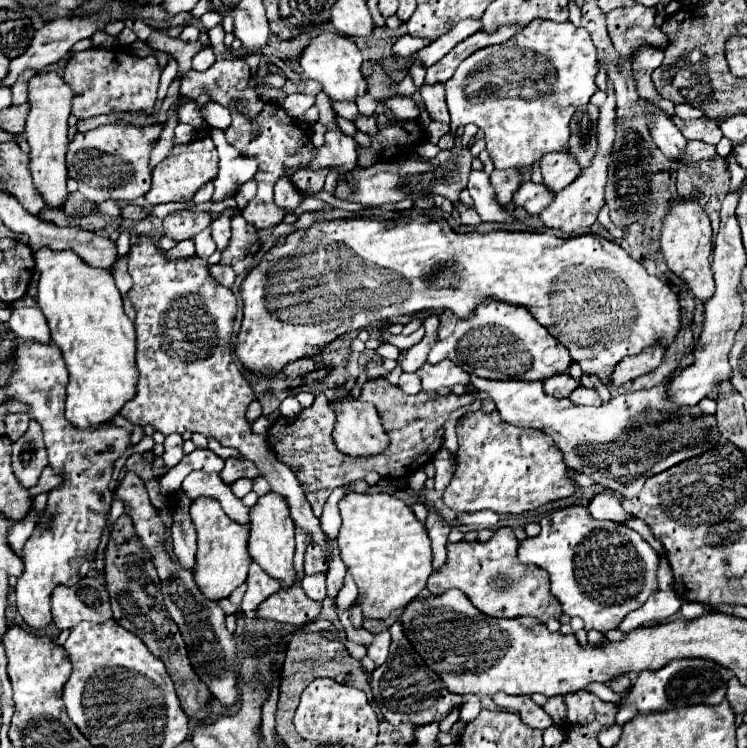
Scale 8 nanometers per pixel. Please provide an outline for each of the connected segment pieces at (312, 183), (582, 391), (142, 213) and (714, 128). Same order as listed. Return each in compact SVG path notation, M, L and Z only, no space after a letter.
M299 169L293 173L291 181L299 187L299 191L303 191L305 195L313 195L317 191L323 189L323 183L325 183L325 177L327 177L329 169Z
M577 387L569 399L575 403L575 405L593 405L593 407L599 407L601 405L601 399L597 395L597 391L593 389L585 389L585 387Z
M129 203L129 205L125 205L125 207L121 209L121 217L131 219L131 221L139 221L139 219L143 219L143 217L149 217L149 211L143 209L143 207L139 207L139 205Z
M673 117L673 123L677 125L677 129L683 133L683 137L685 137L687 141L699 139L699 141L717 145L719 139L723 137L723 133L715 120L702 117L691 119L691 121L683 121L683 119L679 119L679 117Z

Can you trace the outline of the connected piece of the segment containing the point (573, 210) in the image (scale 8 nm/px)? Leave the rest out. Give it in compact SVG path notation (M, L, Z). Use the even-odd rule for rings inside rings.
M609 83L607 87L607 101L599 107L599 125L597 125L597 139L599 139L599 147L597 153L593 157L593 163L563 191L555 193L553 201L545 207L545 211L539 215L541 221L545 223L545 227L549 229L557 229L565 235L571 235L573 231L581 229L581 227L589 227L595 223L597 219L597 211L601 209L603 201L603 189L607 183L607 167L609 167L609 151L613 147L613 119L615 119L615 99L613 99L613 87Z

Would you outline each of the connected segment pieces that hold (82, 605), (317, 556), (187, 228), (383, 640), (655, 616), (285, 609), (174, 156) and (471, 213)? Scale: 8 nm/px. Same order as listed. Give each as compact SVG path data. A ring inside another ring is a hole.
M83 577L73 587L57 585L51 595L51 613L59 629L73 629L79 621L103 623L111 617L109 593L95 577Z
M309 545L305 551L305 573L313 575L319 571L327 571L327 563L325 559L321 559L321 549L317 545Z
M175 211L163 219L163 233L175 241L193 239L211 223L209 213L193 211Z
M383 631L379 635L375 635L373 643L369 645L369 657L375 661L375 665L383 665L385 659L387 659L387 653L389 653L389 633Z
M657 591L653 593L643 607L631 611L619 625L621 631L629 633L637 627L645 627L645 625L655 625L661 623L669 617L673 617L679 609L681 609L681 599L677 597L675 591Z
M301 587L281 589L269 595L255 609L255 617L259 619L273 619L289 625L311 623L319 617L319 613L321 613L321 603L309 599Z
M209 130L202 131L202 135L193 135L191 143L175 143L169 157L165 157L155 169L153 169L153 187L145 195L145 201L149 205L157 203L169 203L169 201L191 201L195 191L217 177L217 149L209 137Z
M459 201L455 209L459 211L461 223L467 223L467 225L479 225L479 223L481 223L481 219L479 219L479 215L477 215L477 211L475 211L473 207L465 207L465 205Z

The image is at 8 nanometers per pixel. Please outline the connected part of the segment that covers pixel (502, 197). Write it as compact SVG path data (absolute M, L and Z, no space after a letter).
M493 171L491 173L491 187L495 189L495 199L501 205L511 203L513 191L517 189L517 183L521 183L521 171Z

